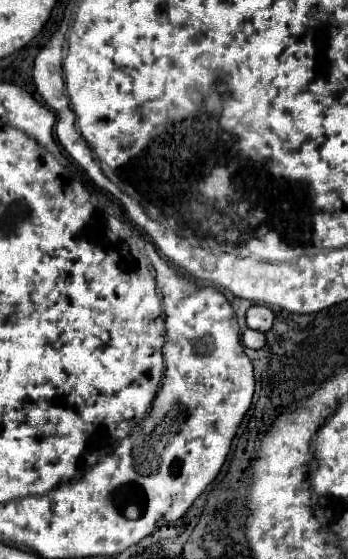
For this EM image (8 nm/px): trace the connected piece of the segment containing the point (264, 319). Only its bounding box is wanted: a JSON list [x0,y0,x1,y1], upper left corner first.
[247,306,273,332]

